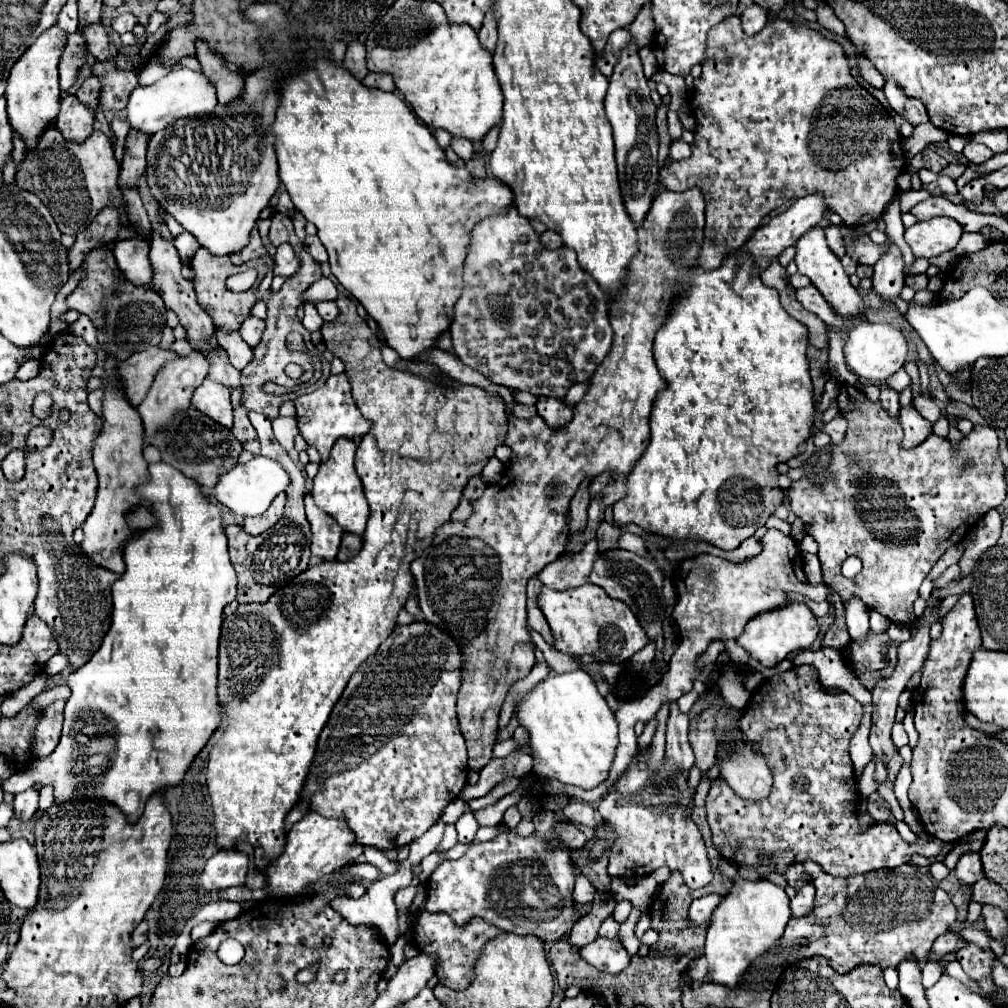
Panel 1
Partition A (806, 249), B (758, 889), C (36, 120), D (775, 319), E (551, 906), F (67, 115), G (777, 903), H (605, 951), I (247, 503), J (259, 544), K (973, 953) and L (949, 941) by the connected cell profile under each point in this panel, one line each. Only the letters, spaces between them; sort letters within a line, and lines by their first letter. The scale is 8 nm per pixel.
A
B G
C
D
E
F
H
I
J
K
L

